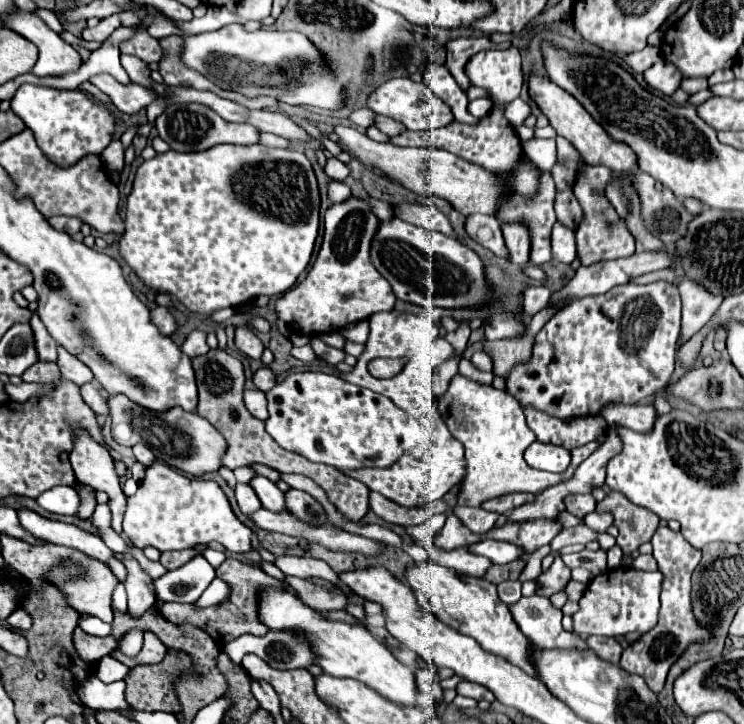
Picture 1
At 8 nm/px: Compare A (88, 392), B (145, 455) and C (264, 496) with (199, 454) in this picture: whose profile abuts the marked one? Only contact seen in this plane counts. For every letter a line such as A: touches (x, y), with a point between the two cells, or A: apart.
A: touches (108, 408)
B: touches (148, 448)
C: apart

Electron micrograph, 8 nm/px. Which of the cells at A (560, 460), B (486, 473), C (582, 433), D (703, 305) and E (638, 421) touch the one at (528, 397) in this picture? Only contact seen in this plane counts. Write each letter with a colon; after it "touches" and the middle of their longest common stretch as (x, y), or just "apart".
A: apart
B: touches (514, 396)
C: touches (543, 411)
D: touches (681, 308)
E: touches (618, 402)

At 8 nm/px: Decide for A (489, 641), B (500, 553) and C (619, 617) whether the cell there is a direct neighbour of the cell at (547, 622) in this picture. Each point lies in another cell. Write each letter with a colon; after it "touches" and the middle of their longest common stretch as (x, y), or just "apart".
A: touches (518, 626)
B: apart
C: touches (579, 635)

